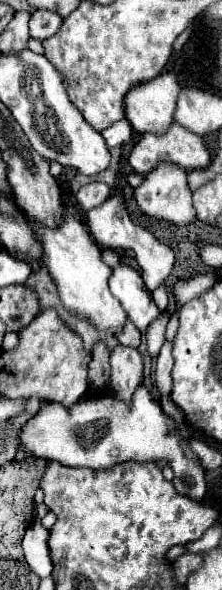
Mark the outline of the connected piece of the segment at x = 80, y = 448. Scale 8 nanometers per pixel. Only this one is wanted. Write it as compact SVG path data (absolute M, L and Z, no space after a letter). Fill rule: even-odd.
M140 384L136 388L136 392L132 394L130 402L112 398L112 396L102 396L102 398L90 398L90 400L80 400L72 406L72 410L66 410L64 406L56 404L56 402L46 402L40 408L40 414L34 416L20 434L20 440L24 444L26 450L30 450L34 456L44 458L44 460L58 460L60 464L66 466L78 466L78 468L92 468L92 470L108 470L116 464L122 462L166 462L172 472L174 472L174 486L180 494L190 496L194 500L202 500L202 496L206 494L206 482L204 482L204 468L194 462L188 460L184 456L182 450L182 440L188 440L190 432L186 424L178 424L172 416L168 416L158 402L154 402L150 398L150 392L144 384Z

